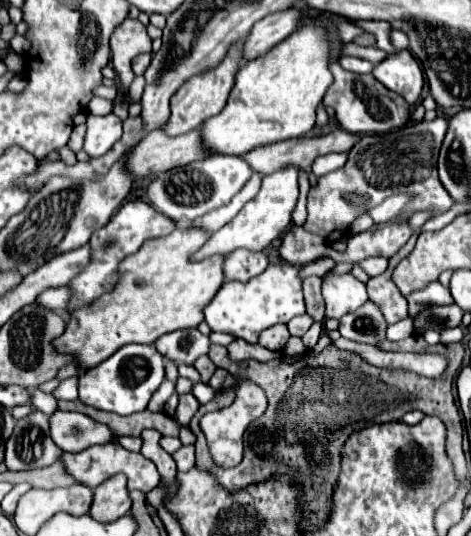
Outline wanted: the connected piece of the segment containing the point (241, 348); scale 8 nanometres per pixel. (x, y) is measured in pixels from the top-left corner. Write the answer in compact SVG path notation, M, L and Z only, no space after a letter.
M236 339L236 343L232 347L228 347L228 355L230 355L230 361L244 361L244 359L258 359L258 361L268 361L268 359L278 359L280 353L274 353L274 351L268 351L260 345L252 345L244 339Z

